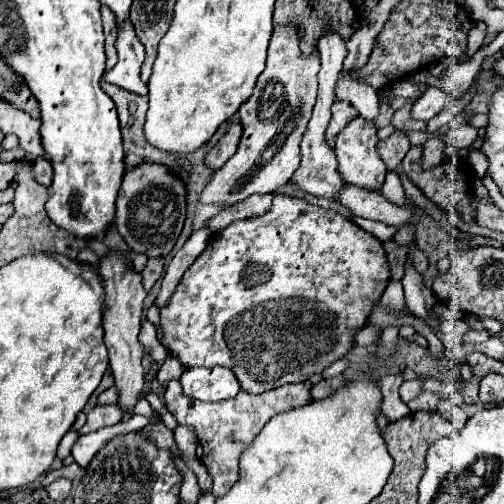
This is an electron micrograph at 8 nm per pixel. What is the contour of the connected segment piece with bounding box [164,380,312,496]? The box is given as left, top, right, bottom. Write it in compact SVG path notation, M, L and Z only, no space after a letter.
M170 380L166 384L166 394L164 394L164 402L166 408L172 412L172 416L178 420L178 424L182 426L190 426L196 430L198 442L204 448L204 456L202 456L202 464L208 468L214 484L212 484L212 494L214 496L224 496L236 482L238 478L238 462L240 462L240 454L252 444L252 440L260 434L260 430L264 428L264 424L278 412L290 410L290 408L298 408L308 404L310 398L310 384L308 382L300 382L300 384L286 384L280 388L274 388L270 392L264 394L250 394L250 392L238 392L236 398L224 400L224 402L216 402L216 404L208 404L208 402L200 402L194 398L188 398L182 392L182 386L178 380Z

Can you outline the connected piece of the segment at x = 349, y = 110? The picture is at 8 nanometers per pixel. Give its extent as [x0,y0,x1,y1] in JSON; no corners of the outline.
[326,100,358,140]

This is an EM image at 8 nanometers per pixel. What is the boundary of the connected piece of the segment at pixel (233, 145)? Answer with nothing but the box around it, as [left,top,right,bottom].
[206,120,242,170]

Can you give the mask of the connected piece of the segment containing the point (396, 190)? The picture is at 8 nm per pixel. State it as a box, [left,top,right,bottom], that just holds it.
[382,172,404,202]

